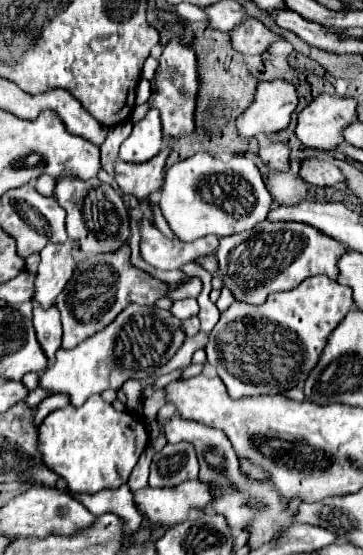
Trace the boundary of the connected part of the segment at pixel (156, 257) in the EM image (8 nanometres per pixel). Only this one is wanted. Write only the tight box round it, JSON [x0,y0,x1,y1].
[141,220,217,270]

